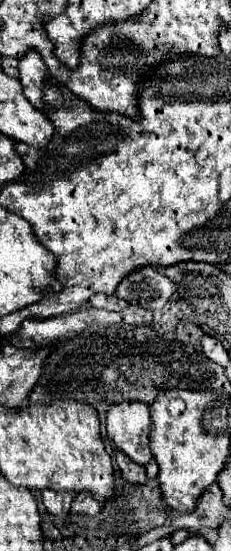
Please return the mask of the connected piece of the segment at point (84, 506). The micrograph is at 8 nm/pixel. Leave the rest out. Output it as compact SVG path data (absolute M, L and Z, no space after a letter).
M77 494L73 498L73 504L71 504L71 512L73 514L95 516L95 514L99 514L99 510L101 510L101 504L97 500L93 500L91 494Z

